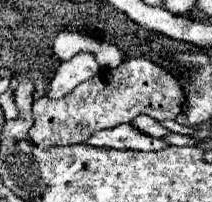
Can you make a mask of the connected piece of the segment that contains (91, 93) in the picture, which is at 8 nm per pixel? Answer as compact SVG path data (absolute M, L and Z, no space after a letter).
M132 58L124 60L116 70L100 70L98 76L74 88L68 96L58 100L34 100L34 126L28 134L40 148L78 144L86 142L98 130L116 128L118 124L130 122L140 114L148 114L156 120L174 120L182 112L184 100L182 86L170 72L146 58Z

